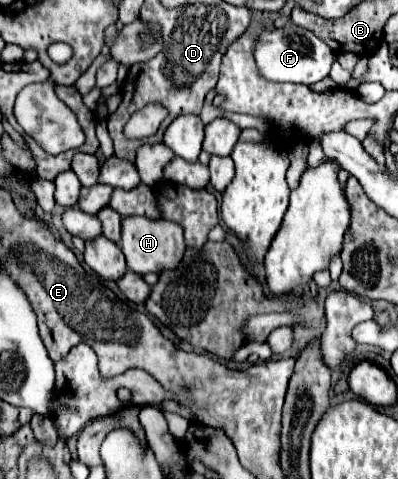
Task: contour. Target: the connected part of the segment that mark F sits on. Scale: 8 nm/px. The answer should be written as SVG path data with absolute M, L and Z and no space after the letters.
M288 23L286 27L276 29L272 33L260 35L254 49L254 57L260 73L266 79L304 83L304 85L314 85L316 81L328 77L332 65L332 49L324 41L320 41L312 31L296 27L294 23Z

